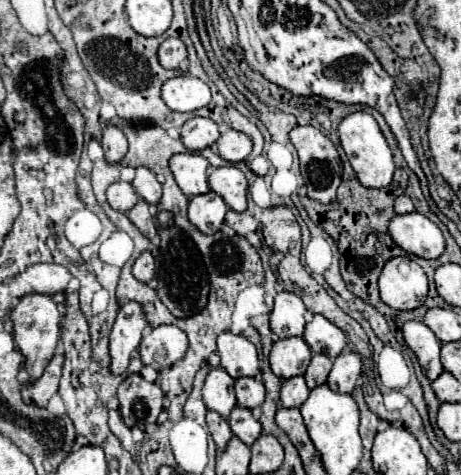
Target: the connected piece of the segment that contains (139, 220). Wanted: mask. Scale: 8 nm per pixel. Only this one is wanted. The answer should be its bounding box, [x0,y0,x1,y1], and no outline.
[128,200,158,238]

